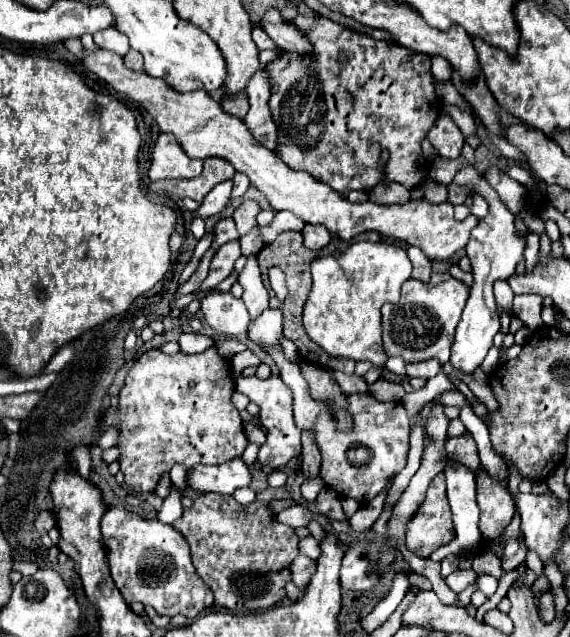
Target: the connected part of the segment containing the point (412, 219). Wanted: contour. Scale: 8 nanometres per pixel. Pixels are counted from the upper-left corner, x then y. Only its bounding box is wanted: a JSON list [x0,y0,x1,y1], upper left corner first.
[83,50,477,260]

